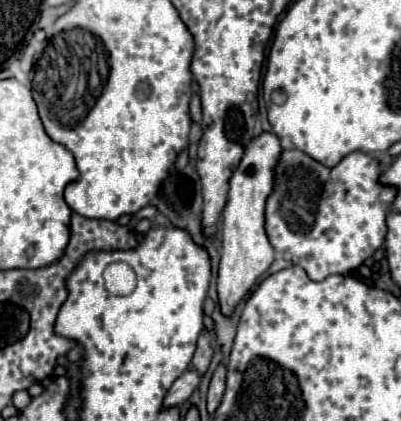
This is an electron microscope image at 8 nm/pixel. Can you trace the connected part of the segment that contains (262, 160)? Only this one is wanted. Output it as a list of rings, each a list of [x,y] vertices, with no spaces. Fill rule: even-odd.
[[[268,132],[260,134],[256,140],[252,140],[252,144],[248,144],[240,166],[230,178],[228,204],[222,212],[222,250],[218,268],[218,298],[224,316],[232,316],[240,300],[252,290],[256,280],[270,268],[274,260],[274,248],[264,232],[264,204],[272,192],[272,170],[280,152],[282,148],[278,136]]]

